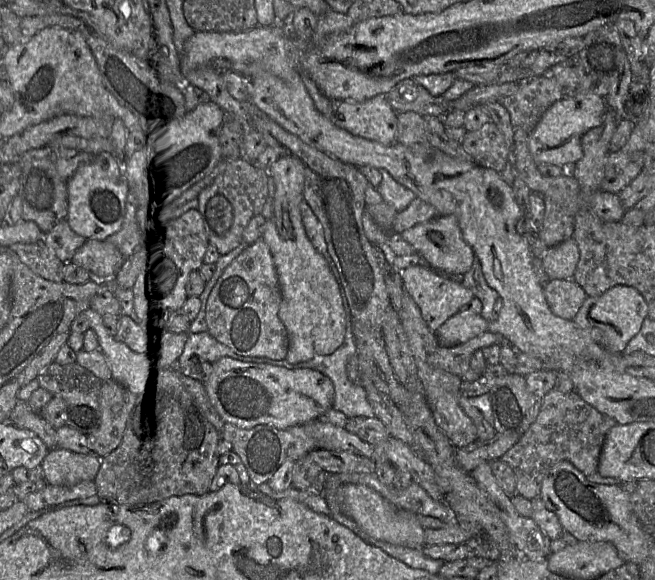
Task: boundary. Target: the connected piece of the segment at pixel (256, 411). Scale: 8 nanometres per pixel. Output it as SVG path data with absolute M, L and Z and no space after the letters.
M222 357L213 364L213 371L204 383L209 401L225 423L241 429L258 425L284 430L319 419L333 407L334 385L319 371L287 369Z

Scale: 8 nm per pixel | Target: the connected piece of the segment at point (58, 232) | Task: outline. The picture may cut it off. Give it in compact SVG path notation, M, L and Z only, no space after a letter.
M66 219L60 220L50 231L44 233L45 244L63 263L71 262L75 252L86 240L70 228Z

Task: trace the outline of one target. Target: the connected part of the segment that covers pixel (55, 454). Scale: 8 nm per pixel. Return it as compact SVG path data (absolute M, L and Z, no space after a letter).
M50 449L41 467L48 485L70 487L84 481L94 481L101 458L93 453L79 454L70 450Z

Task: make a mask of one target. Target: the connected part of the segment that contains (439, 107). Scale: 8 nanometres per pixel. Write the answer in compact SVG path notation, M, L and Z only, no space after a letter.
M405 79L398 83L386 94L386 98L389 105L396 113L413 112L422 117L436 116L444 118L450 111L451 102L447 102L443 96L432 96L423 86L416 84L413 79Z

